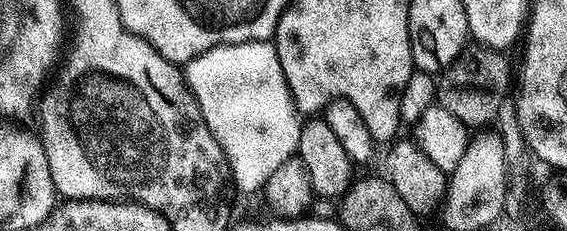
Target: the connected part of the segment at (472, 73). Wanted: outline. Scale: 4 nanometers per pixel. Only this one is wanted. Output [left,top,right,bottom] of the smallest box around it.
[435,44,513,128]

